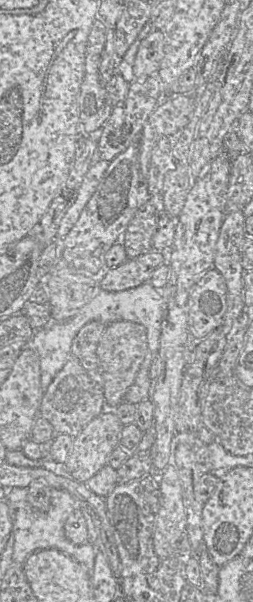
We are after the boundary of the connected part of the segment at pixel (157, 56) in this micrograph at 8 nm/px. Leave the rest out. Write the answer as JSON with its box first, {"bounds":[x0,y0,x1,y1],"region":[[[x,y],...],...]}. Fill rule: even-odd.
{"bounds":[133,30,164,78],"region":[[[153,30],[142,40],[133,66],[135,78],[157,75],[164,57],[164,31]]]}

